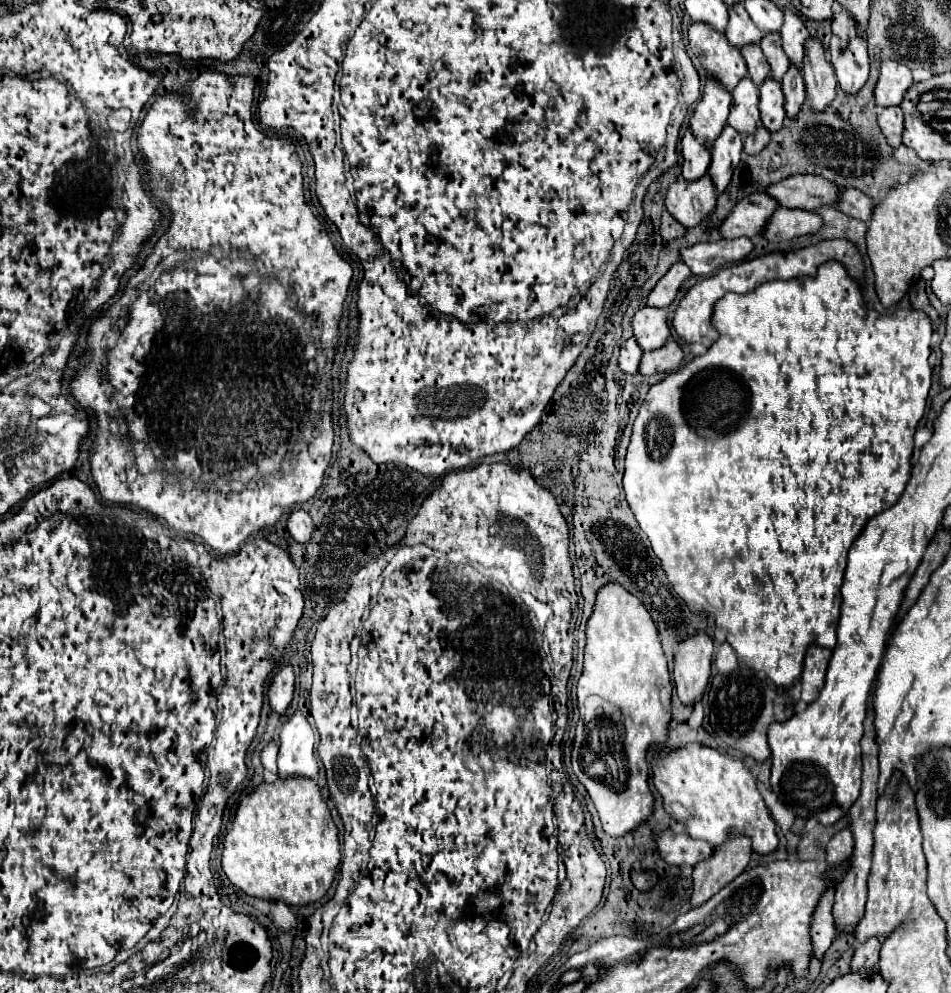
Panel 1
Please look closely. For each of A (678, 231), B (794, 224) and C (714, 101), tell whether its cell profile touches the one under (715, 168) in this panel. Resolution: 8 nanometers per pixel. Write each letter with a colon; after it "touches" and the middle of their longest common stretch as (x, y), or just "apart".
A: apart
B: apart
C: touches (717, 136)

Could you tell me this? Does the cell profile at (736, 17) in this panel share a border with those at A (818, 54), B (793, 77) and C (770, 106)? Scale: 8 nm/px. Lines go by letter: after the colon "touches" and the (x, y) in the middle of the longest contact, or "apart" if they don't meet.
A: apart
B: apart
C: apart

